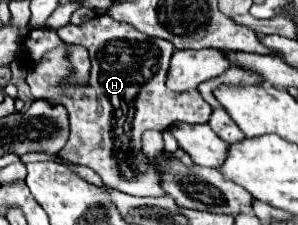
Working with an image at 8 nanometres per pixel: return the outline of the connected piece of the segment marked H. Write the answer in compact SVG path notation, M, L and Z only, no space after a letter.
M94 16L92 20L74 26L66 24L58 30L58 36L62 44L68 46L82 46L90 54L90 78L84 88L76 88L72 84L72 90L62 90L58 84L68 76L68 52L64 48L54 48L52 52L46 52L44 60L36 64L36 68L28 68L26 82L30 86L32 98L46 98L48 102L58 102L64 104L64 108L70 114L70 138L66 146L60 150L60 156L64 160L70 160L74 164L82 164L92 168L96 174L102 176L102 180L130 196L162 196L160 188L160 174L156 170L156 164L148 162L146 156L142 156L140 150L140 131L168 129L174 122L185 122L188 124L206 124L212 114L212 106L200 96L198 90L192 92L172 92L166 86L166 74L168 74L168 64L170 56L174 52L172 44L168 40L156 40L152 36L144 36L142 32L136 32L130 24L112 20L110 16Z

